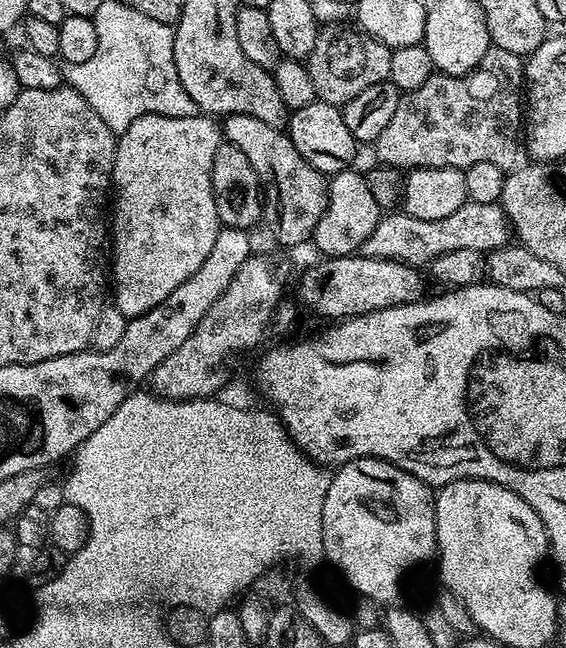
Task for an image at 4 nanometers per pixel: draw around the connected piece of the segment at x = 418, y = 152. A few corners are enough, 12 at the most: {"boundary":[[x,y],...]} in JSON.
{"boundary":[[521,57],[397,99],[375,159],[401,170],[515,169]]}

